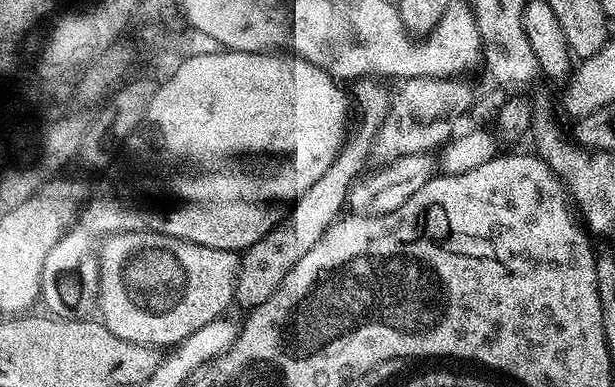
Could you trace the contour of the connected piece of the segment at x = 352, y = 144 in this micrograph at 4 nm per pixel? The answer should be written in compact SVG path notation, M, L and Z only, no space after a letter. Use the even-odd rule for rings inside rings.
M368 77L354 80L350 84L355 94L355 124L350 124L345 138L339 146L337 157L321 178L314 185L309 185L301 198L296 199L293 206L279 220L274 229L265 233L261 241L242 252L239 261L239 276L235 282L236 304L241 303L245 309L262 306L270 295L281 285L281 281L321 241L323 234L340 218L341 212L347 207L347 194L356 179L364 174L367 159L372 158L375 149L375 138L379 130L385 125L385 117L391 108L392 92L382 87L384 84L378 78ZM380 83L380 84L379 84ZM292 210L292 211L291 211ZM340 210L340 211L339 211Z

